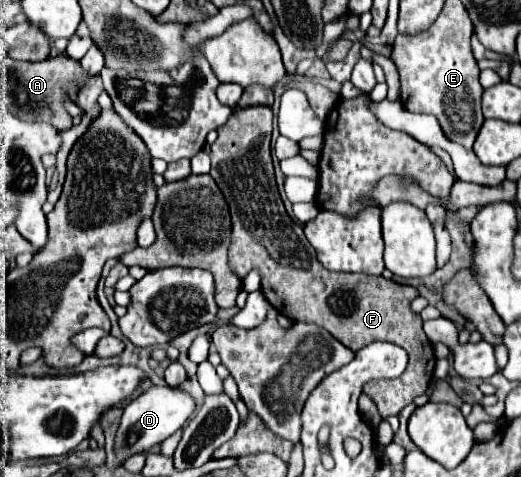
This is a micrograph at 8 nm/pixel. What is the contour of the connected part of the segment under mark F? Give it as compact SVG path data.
M269 106L235 110L225 126L217 128L219 138L211 146L211 176L227 200L233 220L233 242L229 248L231 268L239 278L245 278L251 268L257 268L261 274L261 292L279 314L295 322L313 322L351 350L359 350L359 346L375 340L385 340L407 350L409 364L401 378L369 384L363 390L375 400L383 418L395 416L415 396L425 394L435 368L433 346L423 332L421 316L411 310L411 302L419 292L413 286L403 286L383 276L371 278L367 274L331 272L317 262L303 228L289 218L277 192L269 152L271 116Z

